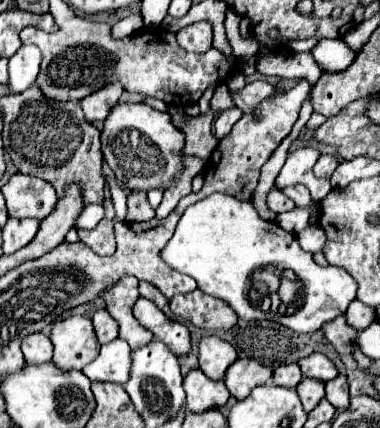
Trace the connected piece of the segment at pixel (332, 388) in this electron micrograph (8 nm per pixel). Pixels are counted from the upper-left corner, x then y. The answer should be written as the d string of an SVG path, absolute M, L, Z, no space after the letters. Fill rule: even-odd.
M339 374L337 378L325 384L325 398L337 408L345 410L349 406L349 390L347 390L347 376Z

